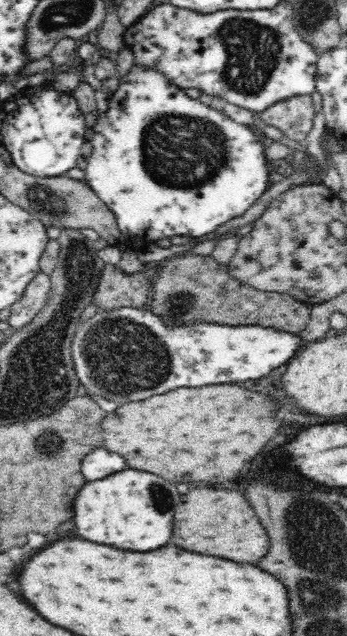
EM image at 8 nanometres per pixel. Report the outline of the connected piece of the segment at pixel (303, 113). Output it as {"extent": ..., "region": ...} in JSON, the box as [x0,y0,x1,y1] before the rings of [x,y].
{"extent":[259,96,315,142],"region":[[[295,96],[273,104],[269,110],[259,114],[259,118],[266,126],[278,128],[283,136],[297,142],[305,142],[313,128],[315,115],[311,97]]]}

